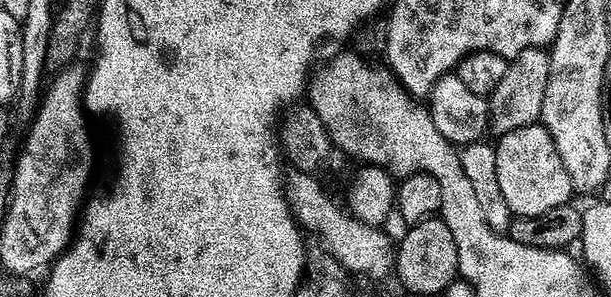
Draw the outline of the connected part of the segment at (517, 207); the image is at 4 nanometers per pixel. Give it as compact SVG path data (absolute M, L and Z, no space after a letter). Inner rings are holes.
M542 124L502 131L494 143L497 177L501 193L510 211L520 218L532 218L552 208L568 205L576 188L562 162L553 136Z

